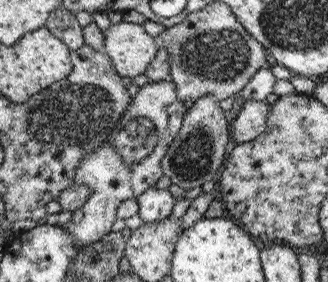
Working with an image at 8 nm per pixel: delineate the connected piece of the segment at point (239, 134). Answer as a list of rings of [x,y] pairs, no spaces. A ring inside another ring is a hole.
[[[263,101],[242,103],[231,123],[231,137],[237,144],[255,139],[265,129],[267,113],[270,107]]]

